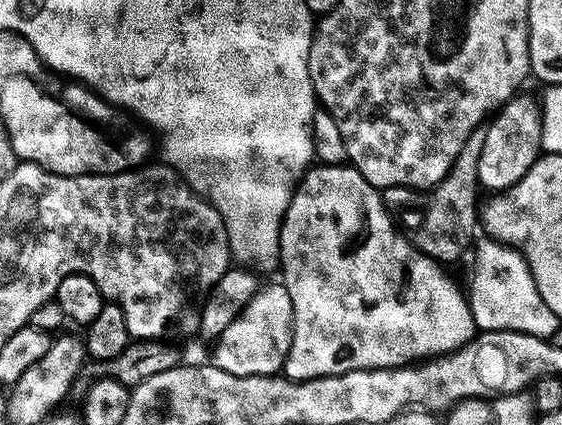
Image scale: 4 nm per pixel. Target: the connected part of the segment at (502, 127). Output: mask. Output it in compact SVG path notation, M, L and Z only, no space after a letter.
M524 94L510 98L485 128L486 140L478 161L478 173L479 184L489 191L504 190L516 184L542 153L542 107L537 98Z

